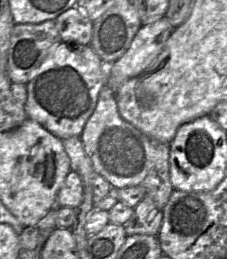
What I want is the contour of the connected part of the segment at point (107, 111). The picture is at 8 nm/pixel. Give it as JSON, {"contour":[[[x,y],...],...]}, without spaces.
{"contour":[[[105,85],[94,112],[79,136],[93,170],[117,189],[142,186],[146,196],[163,210],[174,188],[169,177],[170,144],[156,141],[125,121],[119,111],[114,90]]]}

